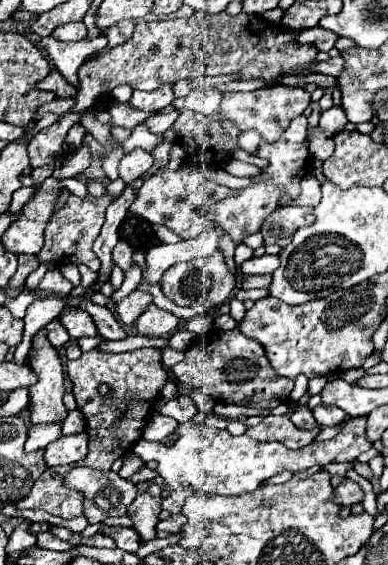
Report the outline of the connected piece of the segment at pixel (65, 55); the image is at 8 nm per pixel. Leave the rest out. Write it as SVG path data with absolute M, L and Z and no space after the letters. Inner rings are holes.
M99 34L93 40L85 38L85 40L79 40L79 42L61 42L53 36L41 40L41 48L47 52L53 66L77 90L79 90L79 76L77 76L79 66L83 64L83 60L87 56L91 56L93 52L103 50L105 46L107 46L107 38L103 34Z

